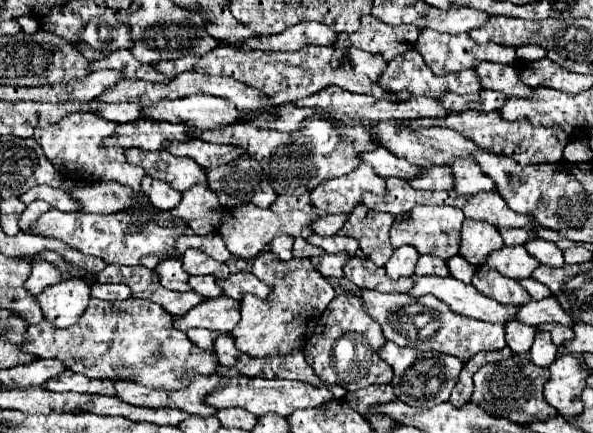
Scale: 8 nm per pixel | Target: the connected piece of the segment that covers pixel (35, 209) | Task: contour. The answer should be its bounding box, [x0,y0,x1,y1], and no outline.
[20,200,52,234]

